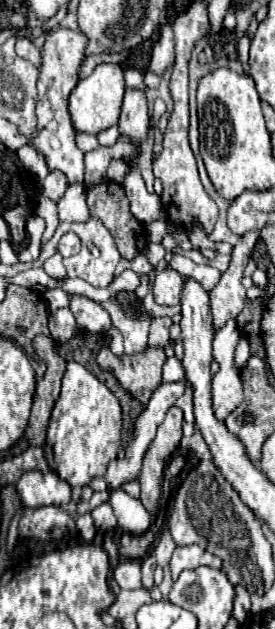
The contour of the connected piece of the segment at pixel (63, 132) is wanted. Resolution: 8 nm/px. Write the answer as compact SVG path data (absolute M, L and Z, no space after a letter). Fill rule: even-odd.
M62 28L48 34L42 50L42 68L38 78L38 102L36 102L38 124L32 136L32 144L44 154L50 170L62 170L68 176L70 184L84 184L84 154L82 150L78 150L74 142L76 130L68 114L68 96L80 80L78 72L84 62L84 50L86 50L86 38L82 32Z

